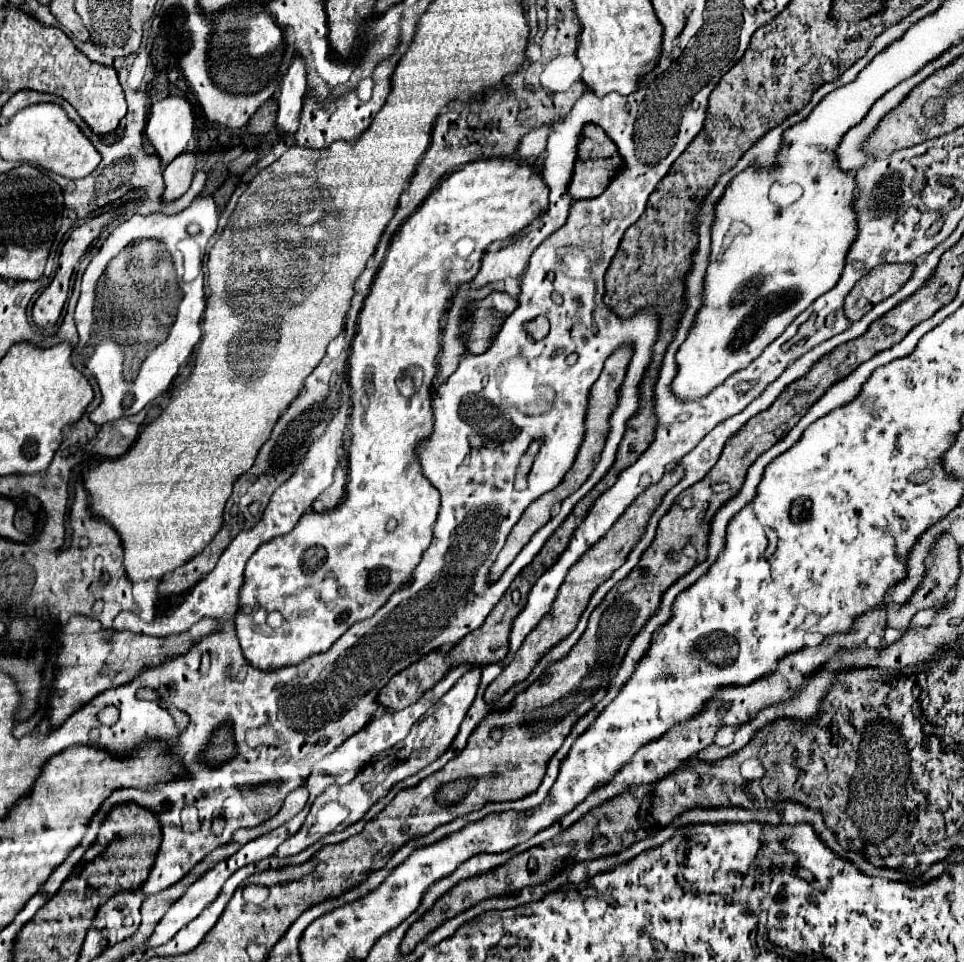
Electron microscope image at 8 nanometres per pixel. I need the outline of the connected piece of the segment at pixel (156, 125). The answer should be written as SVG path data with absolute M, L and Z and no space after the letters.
M166 96L152 106L152 116L146 124L146 134L168 166L182 154L194 136L194 114L190 104L180 96Z

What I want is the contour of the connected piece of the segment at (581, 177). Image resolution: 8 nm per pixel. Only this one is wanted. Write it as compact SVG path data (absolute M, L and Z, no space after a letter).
M586 124L584 130L582 130L582 134L580 134L580 140L578 140L578 156L576 156L572 180L568 184L568 194L574 200L600 196L604 192L604 188L608 186L612 174L618 168L620 168L620 156L618 156L618 150L616 150L614 142L606 136L606 132L600 126Z

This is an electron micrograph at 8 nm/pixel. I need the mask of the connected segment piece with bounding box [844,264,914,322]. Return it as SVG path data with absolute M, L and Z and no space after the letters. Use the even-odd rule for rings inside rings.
M880 264L860 284L856 284L844 298L844 314L850 322L860 320L874 304L892 296L912 274L912 264ZM864 298L866 304L858 306Z

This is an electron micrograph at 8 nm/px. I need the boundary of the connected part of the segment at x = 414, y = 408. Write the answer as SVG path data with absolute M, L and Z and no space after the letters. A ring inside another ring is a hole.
M494 158L494 160L478 160L478 162L470 162L464 168L448 174L436 190L432 190L432 194L428 194L422 204L416 208L414 214L410 214L404 224L398 228L398 232L394 234L384 264L378 270L378 274L374 276L372 288L368 298L364 300L364 308L358 316L358 330L356 336L352 340L350 346L350 388L352 388L352 416L350 416L350 444L348 444L348 488L346 488L346 496L344 500L328 510L328 512L306 512L300 522L296 524L296 528L286 534L280 536L276 540L270 540L268 544L262 544L252 558L246 564L246 572L244 572L244 586L240 592L240 610L236 614L236 632L240 638L240 646L244 652L244 658L262 670L276 670L276 668L284 668L284 666L296 666L302 664L306 658L326 652L354 622L364 620L374 616L384 604L386 600L402 586L410 580L414 568L418 566L424 550L430 546L432 540L432 524L436 522L438 516L438 508L440 508L440 494L438 490L422 476L420 464L418 464L418 456L416 456L416 444L428 436L428 432L432 430L432 408L430 408L430 392L432 392L432 378L436 374L436 356L440 352L440 318L446 310L446 302L448 298L456 292L458 284L462 282L470 282L478 268L480 268L480 258L484 256L486 248L490 242L496 240L506 240L508 236L516 234L518 230L522 230L524 226L528 226L538 214L542 214L548 208L548 188L546 184L540 180L538 170L534 168L534 164L530 160L516 160L516 158ZM278 610L284 614L284 624L278 630L270 630L270 626L266 624L266 614Z

